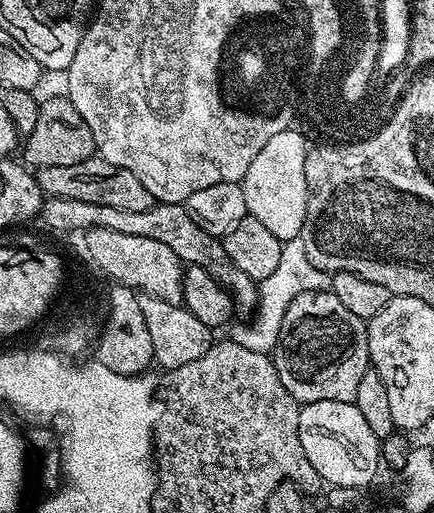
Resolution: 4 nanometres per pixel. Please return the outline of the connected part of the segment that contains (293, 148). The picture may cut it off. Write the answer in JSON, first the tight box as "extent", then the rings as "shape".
{"extent":[239,128,308,242],"shape":[[[278,128],[259,155],[247,168],[247,173],[239,182],[243,187],[243,199],[247,199],[249,216],[259,219],[263,227],[271,230],[280,241],[287,242],[301,236],[301,228],[307,215],[307,175],[305,160],[308,155],[307,137],[300,128]]]}

